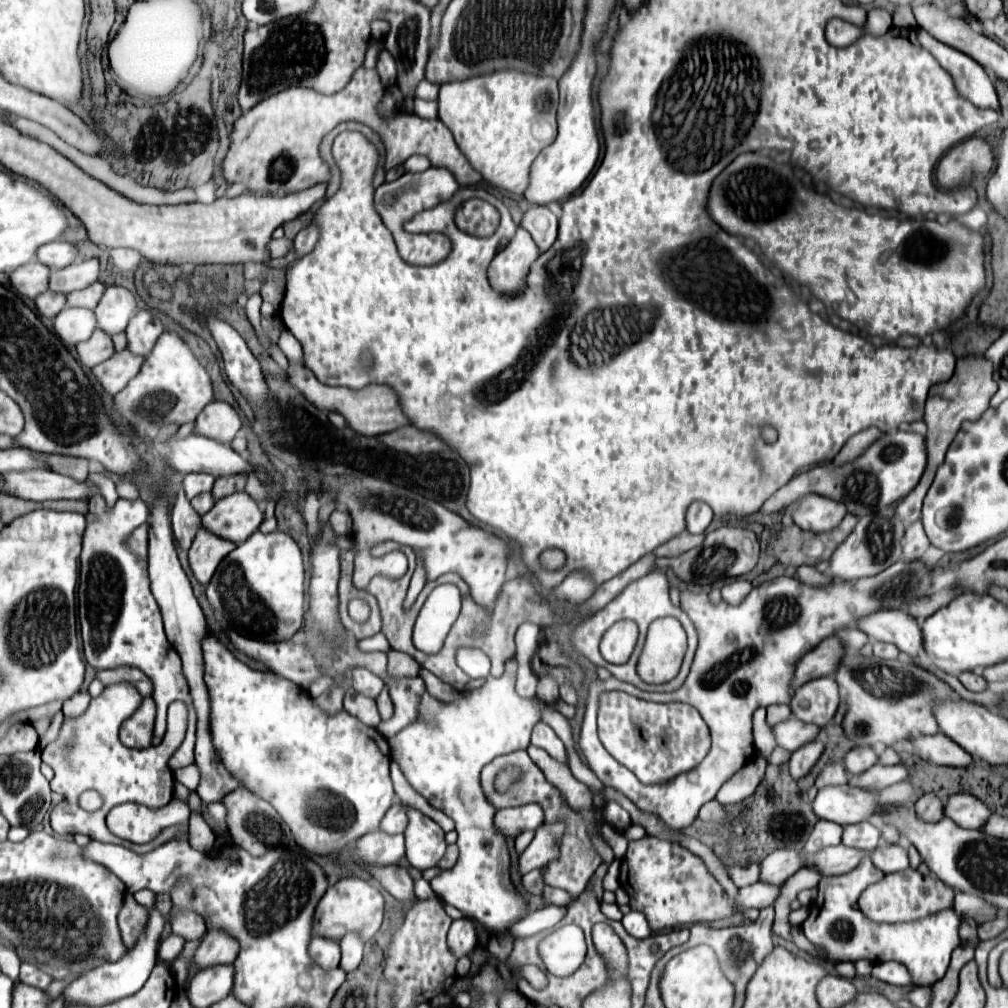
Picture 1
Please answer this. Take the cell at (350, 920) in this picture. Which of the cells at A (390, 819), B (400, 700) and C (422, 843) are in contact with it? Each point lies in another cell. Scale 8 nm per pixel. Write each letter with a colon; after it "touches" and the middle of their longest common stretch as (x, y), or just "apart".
A: apart
B: apart
C: apart

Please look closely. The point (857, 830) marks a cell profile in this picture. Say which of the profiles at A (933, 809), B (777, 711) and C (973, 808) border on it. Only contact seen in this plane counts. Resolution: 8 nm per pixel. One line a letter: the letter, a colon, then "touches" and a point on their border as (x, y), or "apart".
A: apart
B: apart
C: apart

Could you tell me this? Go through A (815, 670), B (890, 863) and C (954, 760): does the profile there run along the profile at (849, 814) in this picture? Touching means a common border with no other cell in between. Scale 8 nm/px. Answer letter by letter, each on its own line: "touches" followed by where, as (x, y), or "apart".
A: apart
B: apart
C: apart

